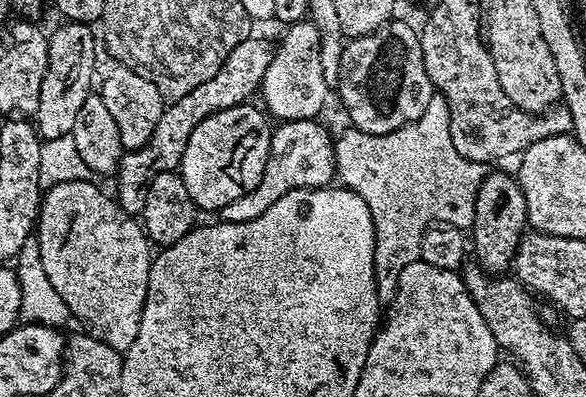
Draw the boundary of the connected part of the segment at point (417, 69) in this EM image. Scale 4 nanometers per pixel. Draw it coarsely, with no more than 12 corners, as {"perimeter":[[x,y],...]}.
{"perimeter":[[385,23],[345,44],[336,92],[387,135],[436,98],[419,32]]}

